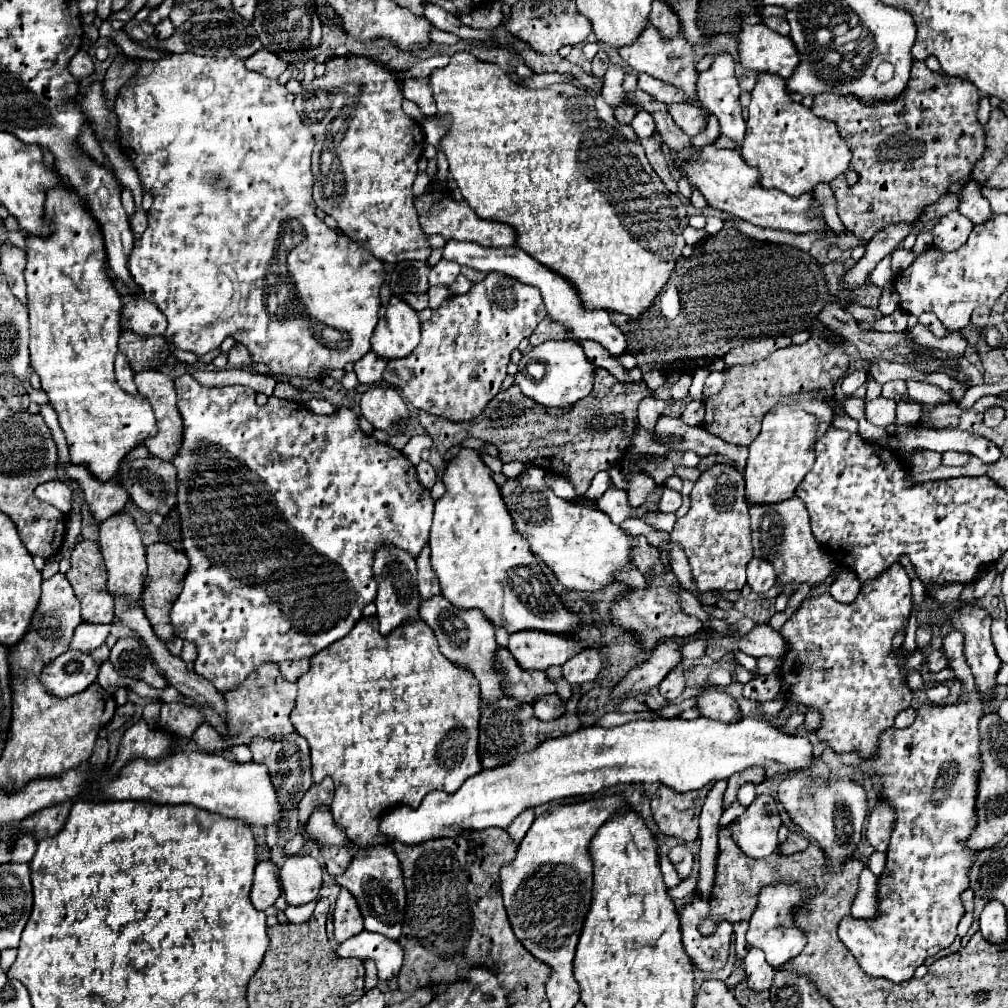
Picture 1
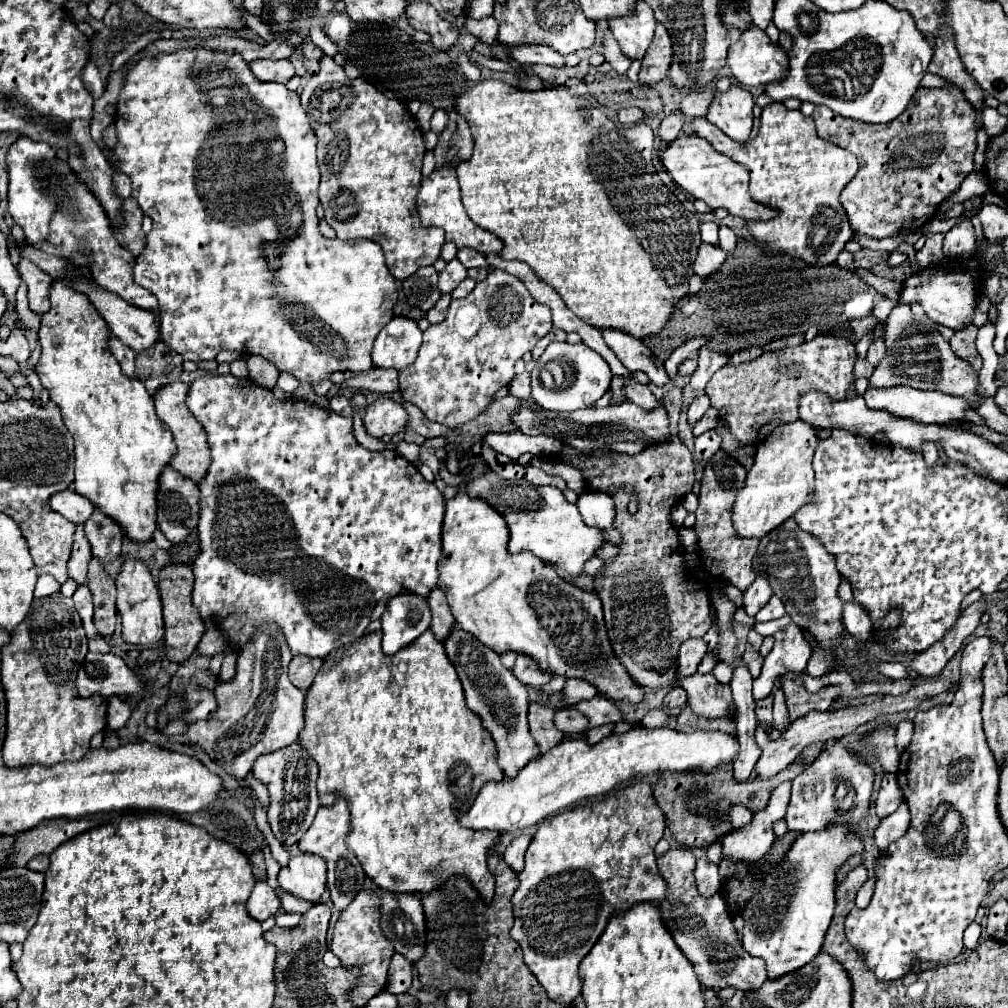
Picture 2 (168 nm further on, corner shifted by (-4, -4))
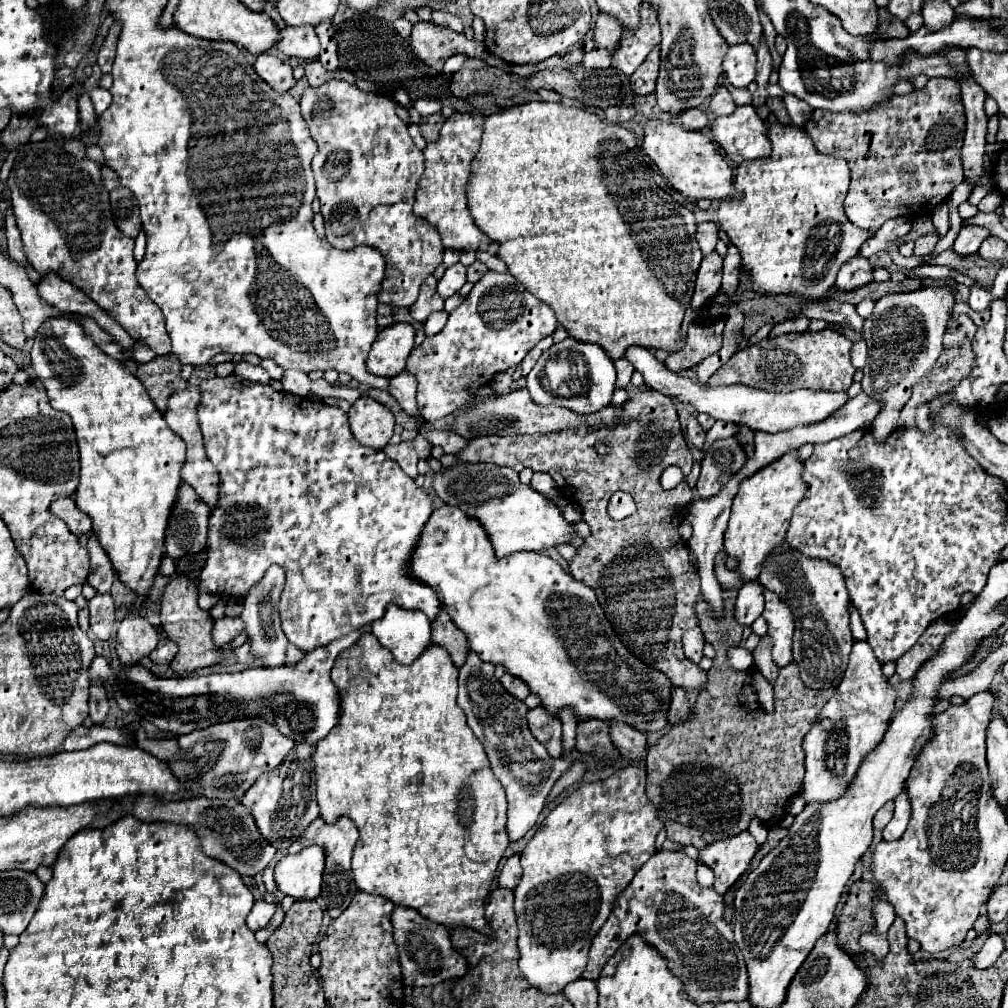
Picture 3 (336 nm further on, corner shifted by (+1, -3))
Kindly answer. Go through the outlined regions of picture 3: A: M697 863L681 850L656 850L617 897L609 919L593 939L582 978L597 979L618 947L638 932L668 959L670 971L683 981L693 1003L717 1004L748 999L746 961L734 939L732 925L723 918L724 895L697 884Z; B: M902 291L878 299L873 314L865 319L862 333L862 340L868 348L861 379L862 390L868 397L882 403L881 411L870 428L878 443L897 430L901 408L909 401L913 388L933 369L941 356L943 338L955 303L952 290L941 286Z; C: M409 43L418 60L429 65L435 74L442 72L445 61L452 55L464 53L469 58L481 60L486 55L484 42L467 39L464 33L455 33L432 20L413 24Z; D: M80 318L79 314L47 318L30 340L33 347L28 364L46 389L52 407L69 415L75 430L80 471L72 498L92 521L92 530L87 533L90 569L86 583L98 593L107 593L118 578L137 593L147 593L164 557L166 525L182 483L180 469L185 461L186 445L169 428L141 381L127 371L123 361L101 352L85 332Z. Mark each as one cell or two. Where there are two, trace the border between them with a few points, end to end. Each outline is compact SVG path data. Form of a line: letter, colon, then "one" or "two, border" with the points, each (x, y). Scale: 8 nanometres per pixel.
A: one
B: one
C: one
D: two, border (92, 529), (108, 556), (117, 577)

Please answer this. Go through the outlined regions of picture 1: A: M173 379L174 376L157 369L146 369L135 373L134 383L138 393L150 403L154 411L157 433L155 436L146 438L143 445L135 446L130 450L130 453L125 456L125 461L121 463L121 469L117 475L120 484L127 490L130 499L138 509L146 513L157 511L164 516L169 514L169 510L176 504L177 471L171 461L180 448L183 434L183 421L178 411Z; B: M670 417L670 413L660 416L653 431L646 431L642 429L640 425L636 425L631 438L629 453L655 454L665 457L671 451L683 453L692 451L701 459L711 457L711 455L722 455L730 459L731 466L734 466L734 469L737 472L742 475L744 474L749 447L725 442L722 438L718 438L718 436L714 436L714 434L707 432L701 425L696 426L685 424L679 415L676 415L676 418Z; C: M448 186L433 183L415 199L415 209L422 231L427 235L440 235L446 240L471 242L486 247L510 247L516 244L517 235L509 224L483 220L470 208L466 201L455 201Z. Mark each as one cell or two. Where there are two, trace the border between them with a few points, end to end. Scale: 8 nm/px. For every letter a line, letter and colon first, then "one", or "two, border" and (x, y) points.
A: two, border (142, 445), (154, 456), (170, 462)
B: one
C: one

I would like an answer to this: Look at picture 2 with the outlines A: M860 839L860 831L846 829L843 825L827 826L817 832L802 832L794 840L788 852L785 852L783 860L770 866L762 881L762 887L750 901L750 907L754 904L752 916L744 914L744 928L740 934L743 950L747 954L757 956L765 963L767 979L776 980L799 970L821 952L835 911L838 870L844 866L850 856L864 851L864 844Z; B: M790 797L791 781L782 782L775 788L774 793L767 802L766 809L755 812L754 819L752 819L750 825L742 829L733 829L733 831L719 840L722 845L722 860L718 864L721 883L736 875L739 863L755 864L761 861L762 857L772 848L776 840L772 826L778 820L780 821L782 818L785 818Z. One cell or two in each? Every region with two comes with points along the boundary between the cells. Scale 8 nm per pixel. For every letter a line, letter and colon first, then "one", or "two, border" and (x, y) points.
A: one
B: one

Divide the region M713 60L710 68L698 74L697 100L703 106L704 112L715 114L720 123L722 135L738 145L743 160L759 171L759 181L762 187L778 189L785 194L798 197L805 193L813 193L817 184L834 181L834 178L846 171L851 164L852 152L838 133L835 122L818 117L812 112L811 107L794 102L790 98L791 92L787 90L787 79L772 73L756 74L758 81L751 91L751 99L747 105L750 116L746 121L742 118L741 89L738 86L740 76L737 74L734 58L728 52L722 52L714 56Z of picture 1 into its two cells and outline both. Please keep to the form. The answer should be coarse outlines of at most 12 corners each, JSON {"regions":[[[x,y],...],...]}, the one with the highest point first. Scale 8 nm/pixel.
{"regions":[[[717,54],[698,74],[697,100],[742,147],[747,121],[734,58]],[[757,73],[743,160],[762,187],[813,193],[851,164],[835,122]]]}

